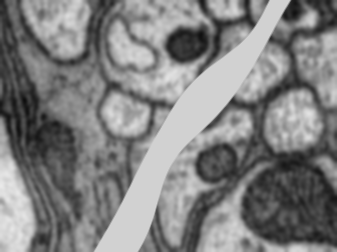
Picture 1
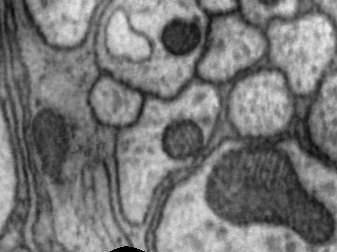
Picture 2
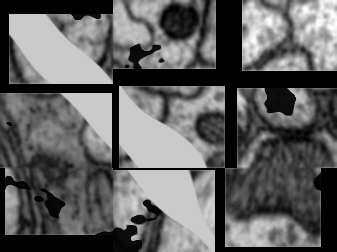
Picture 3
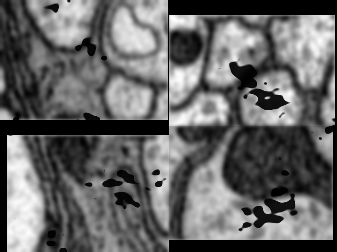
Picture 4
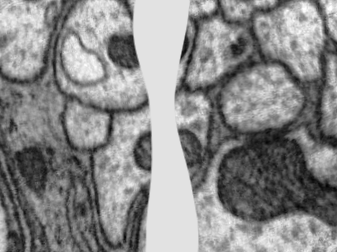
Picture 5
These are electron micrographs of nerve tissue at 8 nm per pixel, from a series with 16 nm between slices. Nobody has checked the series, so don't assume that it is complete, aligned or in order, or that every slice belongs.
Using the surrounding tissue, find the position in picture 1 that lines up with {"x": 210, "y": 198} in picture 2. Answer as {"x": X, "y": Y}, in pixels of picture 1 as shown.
{"x": 245, "y": 216}

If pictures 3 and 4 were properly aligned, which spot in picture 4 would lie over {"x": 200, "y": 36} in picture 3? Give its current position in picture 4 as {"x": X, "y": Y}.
{"x": 205, "y": 61}

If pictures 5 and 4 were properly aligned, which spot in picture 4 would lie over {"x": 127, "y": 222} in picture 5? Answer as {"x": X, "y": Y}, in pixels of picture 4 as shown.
{"x": 171, "y": 192}

